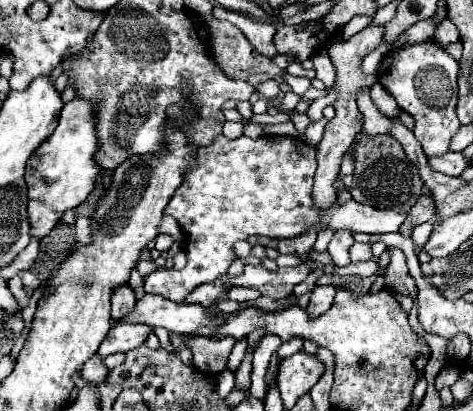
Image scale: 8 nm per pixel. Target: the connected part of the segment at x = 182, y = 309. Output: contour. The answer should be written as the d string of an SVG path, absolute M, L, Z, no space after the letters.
M144 294L122 322L164 326L176 334L192 334L196 328L206 326L212 320L214 316L210 316L206 308L198 304L180 304L170 302L168 298L158 298L158 294Z

